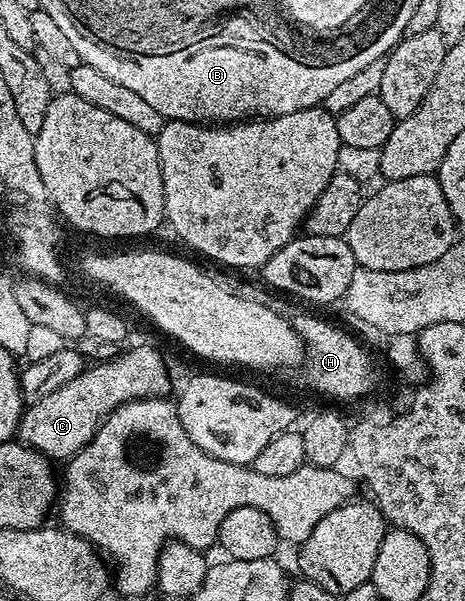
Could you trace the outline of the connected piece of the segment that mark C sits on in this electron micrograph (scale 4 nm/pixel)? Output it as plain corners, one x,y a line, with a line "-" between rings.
143,344
128,352
120,351
111,360
84,367
83,372
77,374
73,382
65,382
61,390
53,390
53,394
26,405
17,436
22,443
37,449
52,461
66,462
89,443
93,434
97,434
110,412
134,400
166,397
170,388
167,364
157,349

